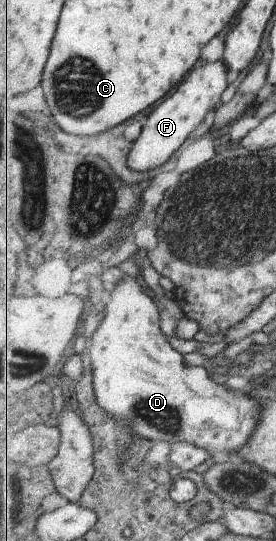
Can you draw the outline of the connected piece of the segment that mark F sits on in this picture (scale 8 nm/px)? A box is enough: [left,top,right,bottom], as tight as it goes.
[129,59,229,170]

